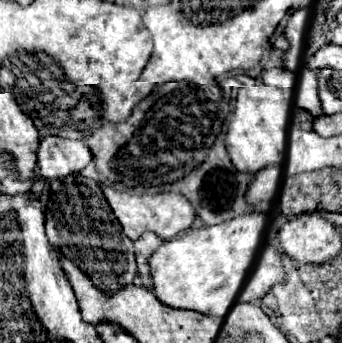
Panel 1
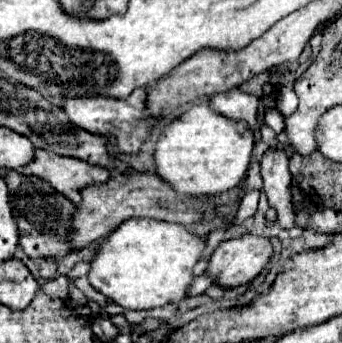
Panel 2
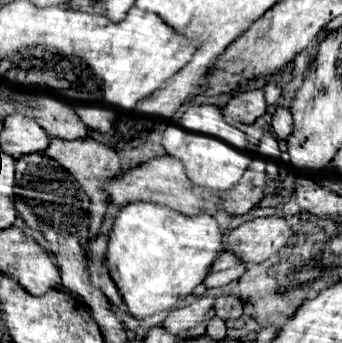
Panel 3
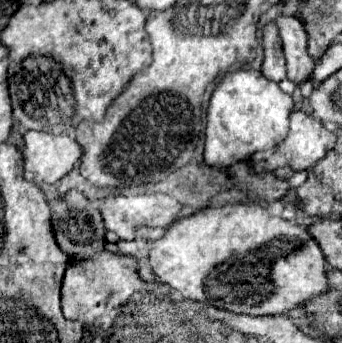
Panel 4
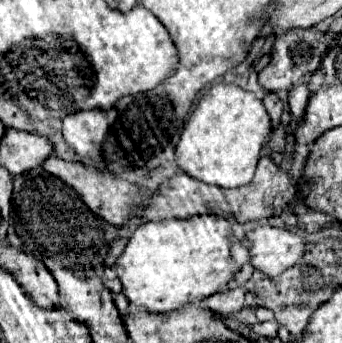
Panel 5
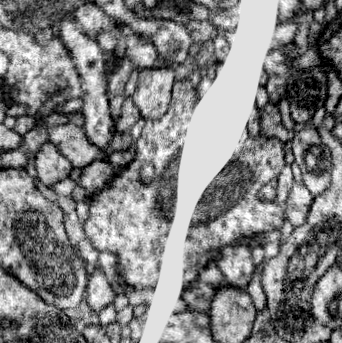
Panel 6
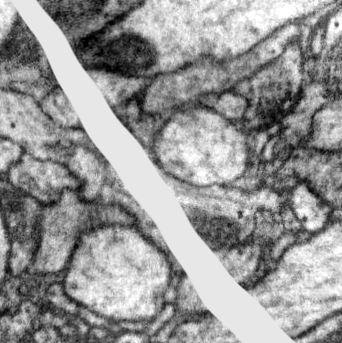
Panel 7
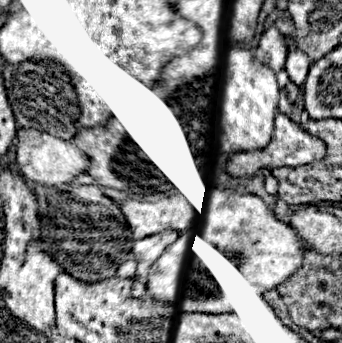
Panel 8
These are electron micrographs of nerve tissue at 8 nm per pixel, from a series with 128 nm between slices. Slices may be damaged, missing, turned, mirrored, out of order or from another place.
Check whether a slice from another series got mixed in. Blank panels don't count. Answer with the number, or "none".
6

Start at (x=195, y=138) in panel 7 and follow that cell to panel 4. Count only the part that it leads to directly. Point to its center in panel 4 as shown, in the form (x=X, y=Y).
(x=247, y=114)

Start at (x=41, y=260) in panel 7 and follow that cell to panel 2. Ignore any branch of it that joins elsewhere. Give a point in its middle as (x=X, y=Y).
(x=127, y=195)

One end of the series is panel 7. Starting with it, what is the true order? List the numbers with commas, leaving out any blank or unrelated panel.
7, 2, 3, 5, 1, 8, 4

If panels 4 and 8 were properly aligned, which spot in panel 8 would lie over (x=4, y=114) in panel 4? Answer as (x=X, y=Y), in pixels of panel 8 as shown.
(x=4, y=115)

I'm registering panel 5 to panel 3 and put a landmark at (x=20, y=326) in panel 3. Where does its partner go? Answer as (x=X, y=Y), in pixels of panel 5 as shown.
(x=8, y=338)

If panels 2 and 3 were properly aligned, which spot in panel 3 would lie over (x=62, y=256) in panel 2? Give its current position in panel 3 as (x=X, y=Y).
(x=64, y=238)

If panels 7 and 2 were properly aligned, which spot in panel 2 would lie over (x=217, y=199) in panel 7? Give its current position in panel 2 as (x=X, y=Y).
(x=210, y=208)

